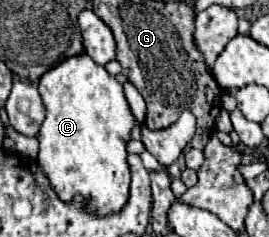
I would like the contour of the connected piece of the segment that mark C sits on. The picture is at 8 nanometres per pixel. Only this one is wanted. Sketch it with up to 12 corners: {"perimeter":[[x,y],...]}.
{"perimeter":[[88,55],[44,73],[36,161],[90,215],[128,199],[136,125]]}

